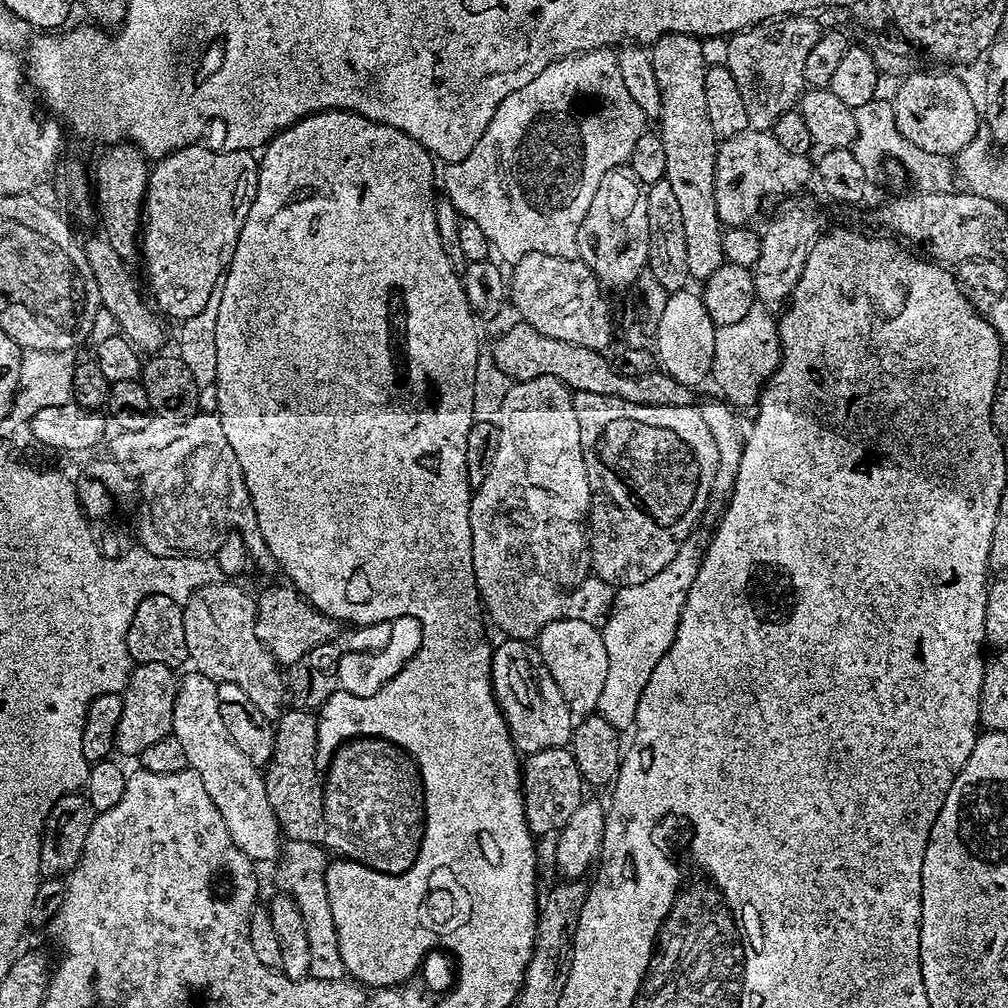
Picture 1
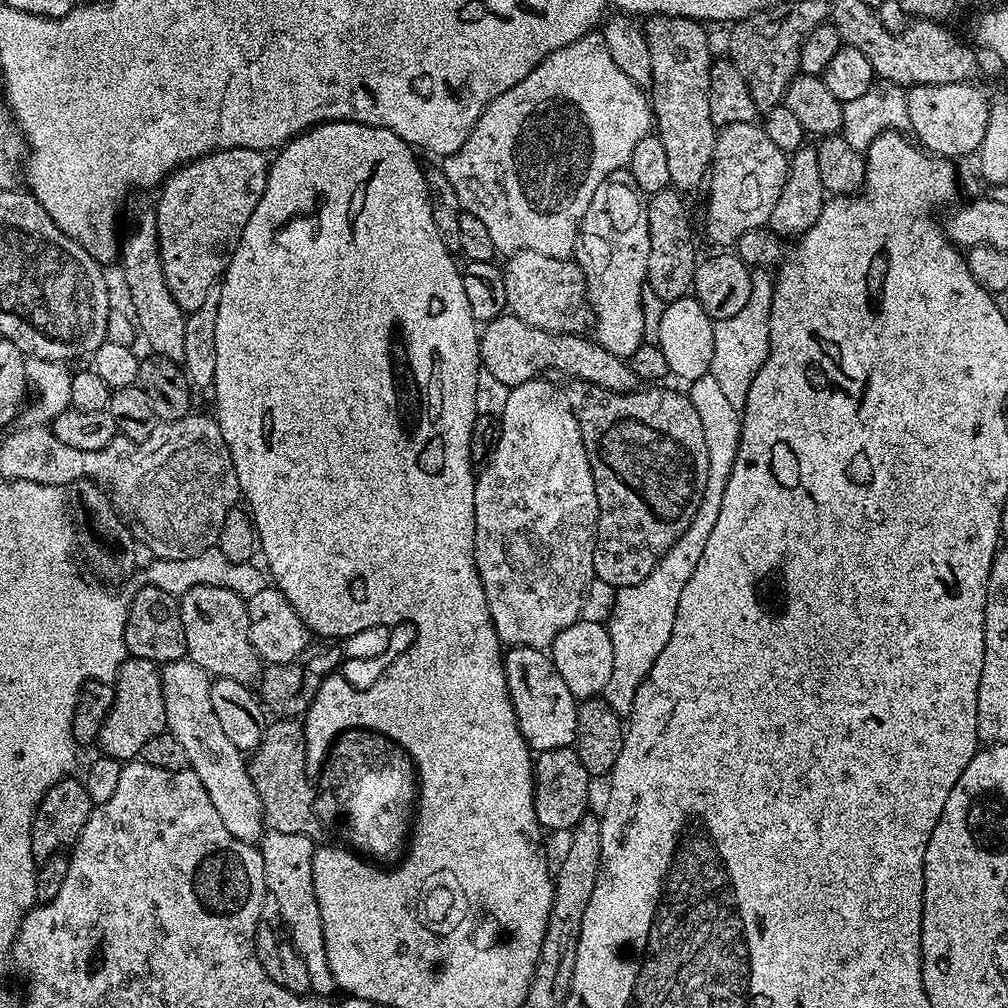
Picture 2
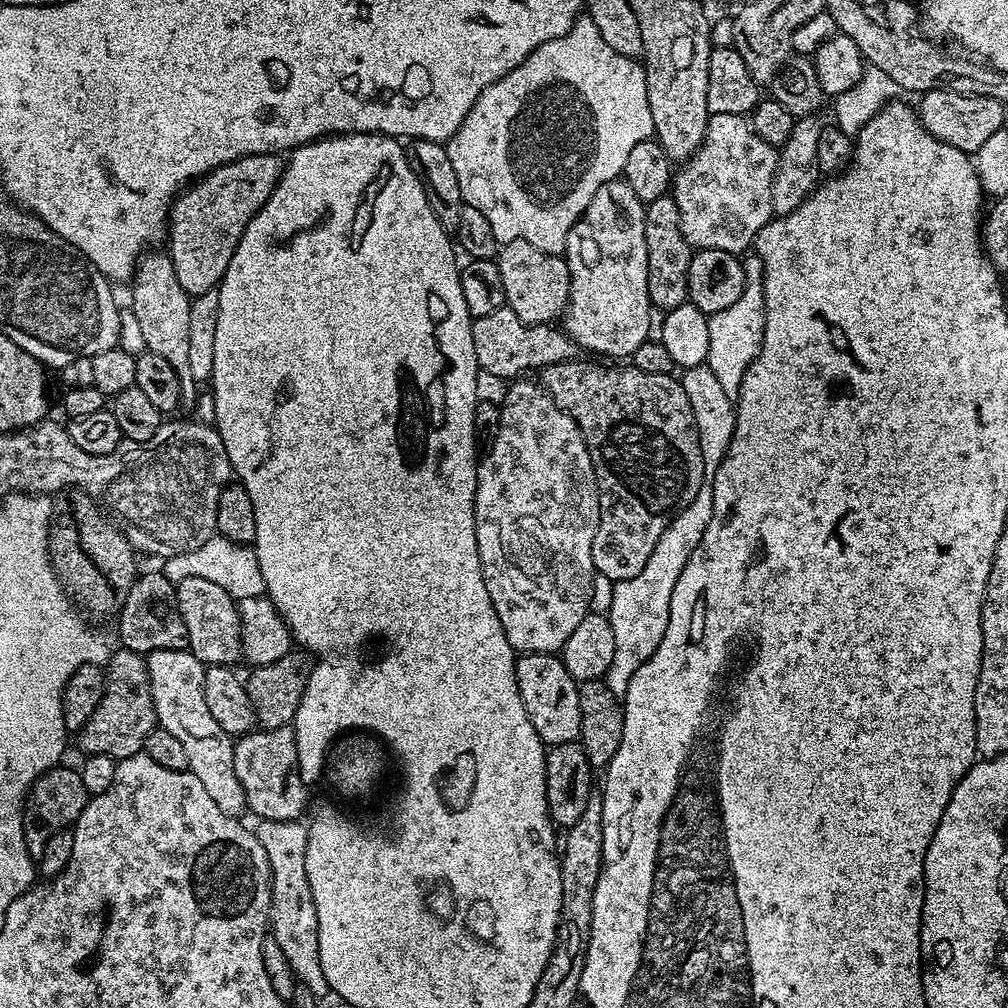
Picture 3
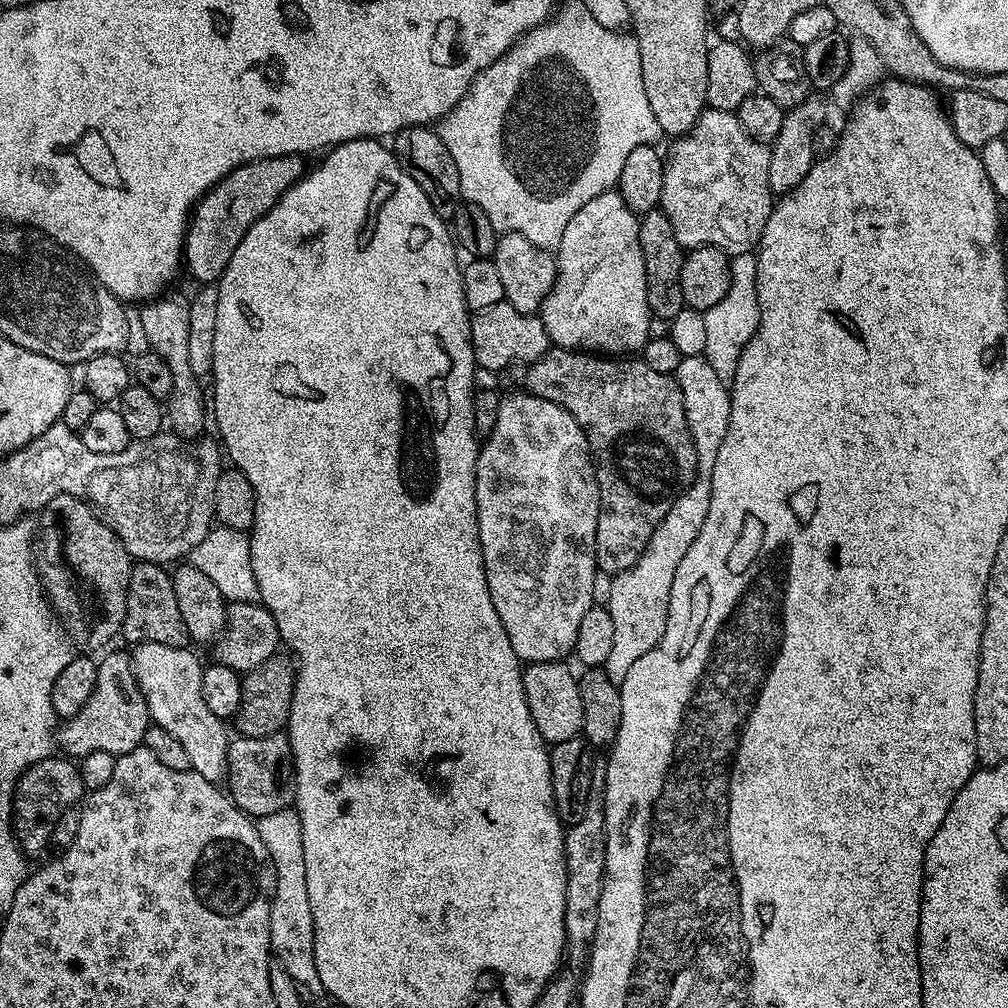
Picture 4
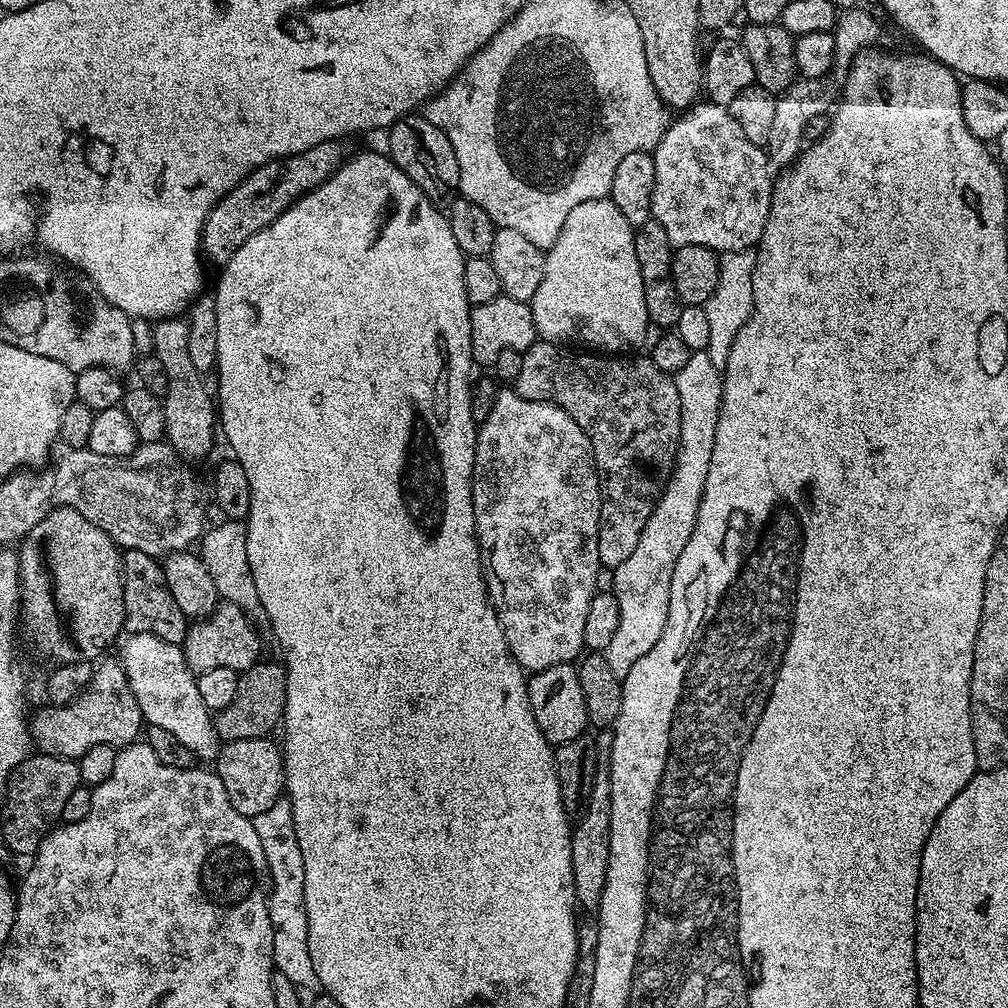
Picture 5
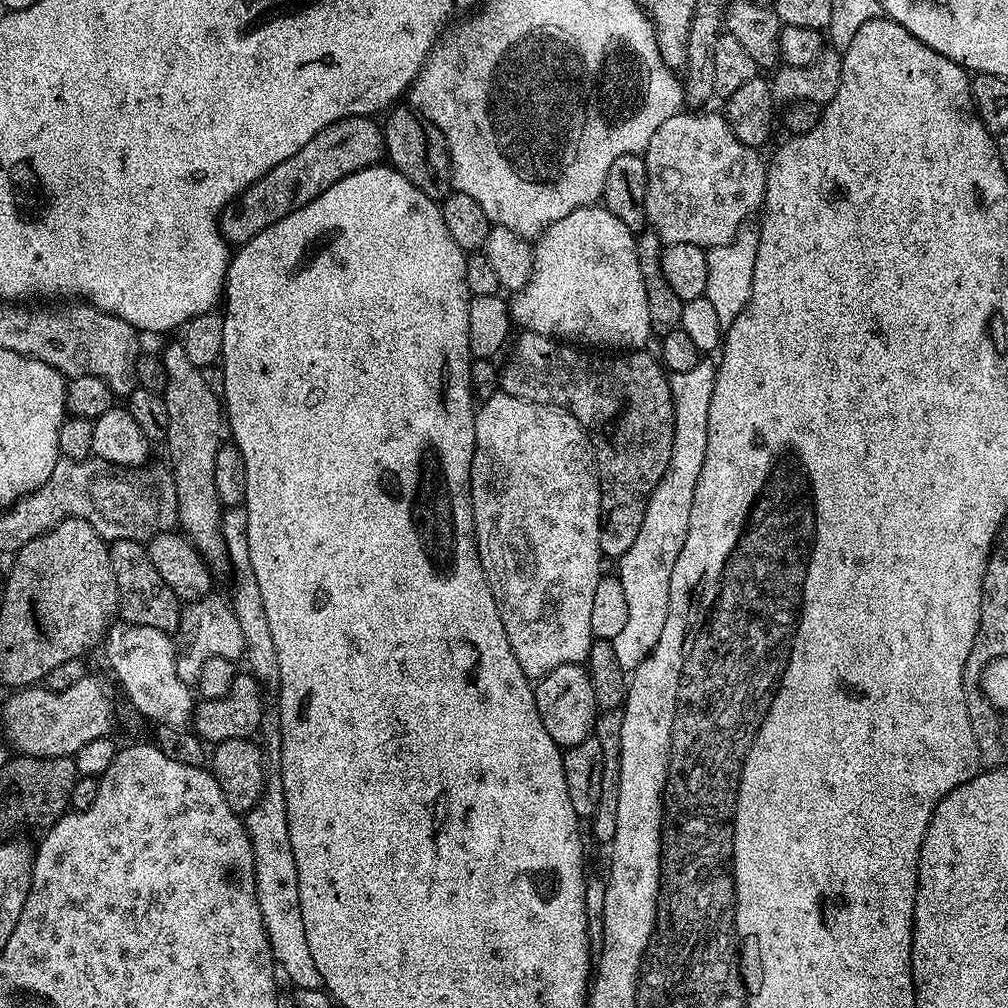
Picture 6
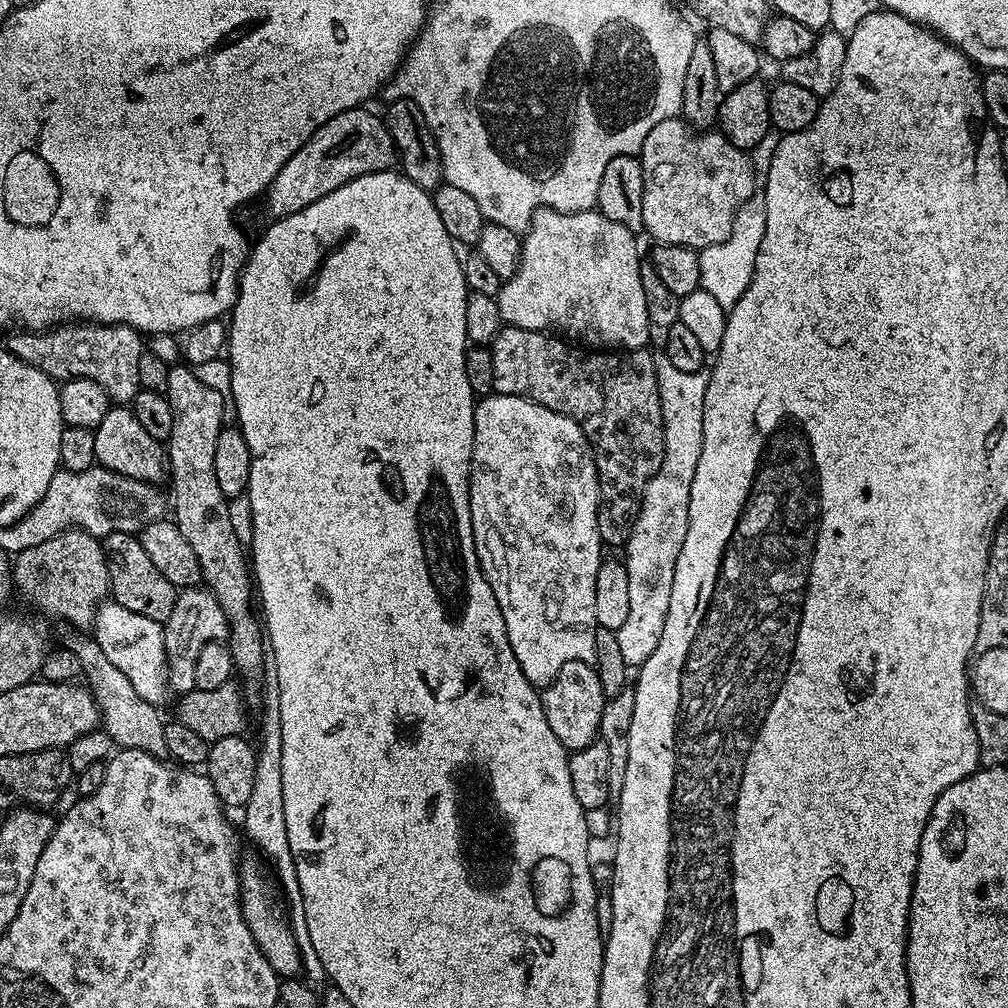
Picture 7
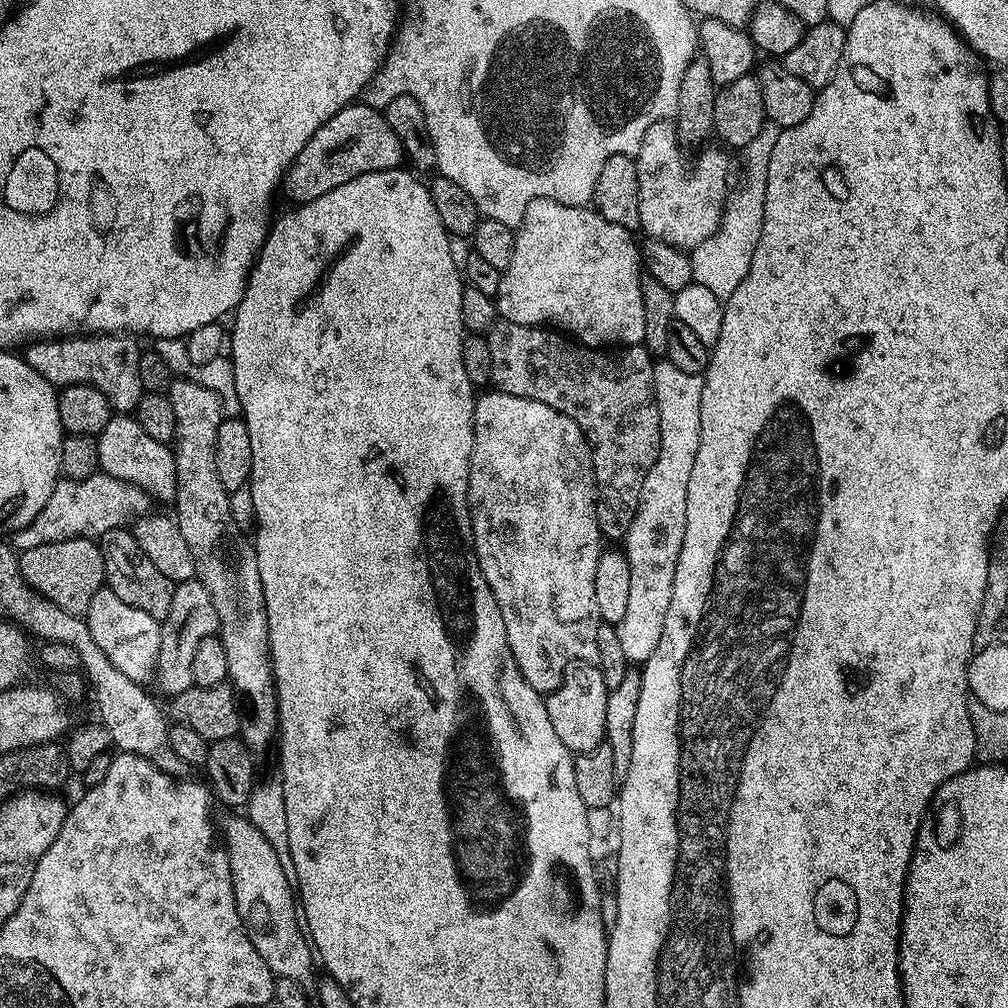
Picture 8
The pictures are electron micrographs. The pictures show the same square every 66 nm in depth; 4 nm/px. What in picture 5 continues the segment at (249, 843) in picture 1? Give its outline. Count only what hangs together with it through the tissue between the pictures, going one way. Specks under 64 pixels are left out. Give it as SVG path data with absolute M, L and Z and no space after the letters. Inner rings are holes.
M137 632L125 635L123 640L118 659L126 670L130 690L134 690L134 698L138 698L145 721L151 726L162 726L162 730L170 730L178 742L183 742L196 755L197 761L215 761L222 741L216 732L213 713L206 702L202 702L202 694L198 694L197 673L186 662L183 647L162 642L162 638L154 634Z

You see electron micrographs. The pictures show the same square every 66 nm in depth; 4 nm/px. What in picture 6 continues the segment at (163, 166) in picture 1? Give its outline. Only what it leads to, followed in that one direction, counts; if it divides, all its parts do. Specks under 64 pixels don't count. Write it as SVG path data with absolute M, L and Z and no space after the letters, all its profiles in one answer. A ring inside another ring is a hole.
M345 116L338 122L327 124L321 132L314 134L314 138L310 138L310 142L306 142L306 146L302 146L302 150L298 150L298 154L294 154L294 158L274 166L274 170L265 174L257 184L250 185L241 196L237 196L232 203L226 205L222 213L222 235L232 246L250 242L250 238L254 238L262 230L266 230L266 226L274 226L274 222L286 218L286 214L290 214L294 210L306 206L306 202L318 198L318 194L322 194L322 190L330 190L330 186L334 186L334 182L342 182L342 178L363 168L373 168L376 164L381 163L385 156L384 129L375 119L367 116Z

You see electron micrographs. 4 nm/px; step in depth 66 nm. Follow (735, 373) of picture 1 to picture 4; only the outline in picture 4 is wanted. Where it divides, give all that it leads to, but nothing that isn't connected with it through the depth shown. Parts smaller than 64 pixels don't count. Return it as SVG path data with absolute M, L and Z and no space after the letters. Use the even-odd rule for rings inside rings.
M737 252L731 257L731 261L732 281L730 290L726 290L726 298L722 298L722 302L710 306L703 312L706 322L706 346L703 356L718 373L718 378L722 378L722 382L726 385L731 385L734 370L738 370L738 358L750 342L750 338L754 338L762 315L762 309L760 309L762 285L758 274L756 252Z

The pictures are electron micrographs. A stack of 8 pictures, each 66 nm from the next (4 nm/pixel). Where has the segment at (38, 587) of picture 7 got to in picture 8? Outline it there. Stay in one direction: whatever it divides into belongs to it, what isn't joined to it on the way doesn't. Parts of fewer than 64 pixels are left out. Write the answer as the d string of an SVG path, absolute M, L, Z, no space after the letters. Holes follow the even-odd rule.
M79 536L73 540L50 542L19 553L20 573L35 592L69 610L79 609L82 601L96 591L104 576L104 559L95 539Z

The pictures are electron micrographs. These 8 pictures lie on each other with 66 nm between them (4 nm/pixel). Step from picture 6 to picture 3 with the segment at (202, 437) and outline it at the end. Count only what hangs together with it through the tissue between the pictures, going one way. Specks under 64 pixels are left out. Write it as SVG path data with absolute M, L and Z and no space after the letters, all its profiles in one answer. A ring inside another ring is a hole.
M154 248L145 251L130 281L132 287L132 316L136 319L136 328L144 339L143 347L149 352L166 358L177 372L180 383L181 401L187 402L196 396L198 385L190 378L189 343L190 343L190 306L192 300L178 286L177 274L174 273L172 259L167 251Z

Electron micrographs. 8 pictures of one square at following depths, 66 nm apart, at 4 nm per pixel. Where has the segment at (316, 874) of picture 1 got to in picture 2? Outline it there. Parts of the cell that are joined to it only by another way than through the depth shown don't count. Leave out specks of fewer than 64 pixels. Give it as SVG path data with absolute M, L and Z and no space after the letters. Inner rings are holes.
M268 828L261 835L258 847L262 854L262 866L264 867L264 886L269 897L276 899L276 908L280 911L280 916L284 919L284 924L288 927L287 939L292 944L294 950L302 956L306 962L307 973L310 974L311 991L317 997L325 998L331 992L337 991L334 982L334 974L330 974L330 966L326 958L326 938L322 934L322 914L318 910L318 898L314 894L314 854L318 844L314 842L312 836L306 834L282 834L282 830Z

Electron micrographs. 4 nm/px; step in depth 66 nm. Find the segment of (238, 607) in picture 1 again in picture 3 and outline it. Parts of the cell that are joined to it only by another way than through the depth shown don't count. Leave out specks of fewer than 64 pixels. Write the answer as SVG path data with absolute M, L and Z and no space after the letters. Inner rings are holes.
M182 578L176 584L176 601L178 614L182 614L182 622L186 622L187 649L194 654L194 658L201 660L205 666L232 666L236 659L241 659L242 641L237 601L230 594L226 594L222 586L209 582L207 578Z

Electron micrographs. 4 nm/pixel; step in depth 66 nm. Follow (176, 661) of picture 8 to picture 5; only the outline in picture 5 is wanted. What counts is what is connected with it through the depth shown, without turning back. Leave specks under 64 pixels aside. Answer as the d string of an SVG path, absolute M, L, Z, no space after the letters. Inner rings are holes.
M220 600L212 613L197 619L189 627L182 645L186 662L193 672L199 674L206 670L214 670L217 666L227 666L235 672L245 672L261 659L260 632L251 616L243 612L234 602Z

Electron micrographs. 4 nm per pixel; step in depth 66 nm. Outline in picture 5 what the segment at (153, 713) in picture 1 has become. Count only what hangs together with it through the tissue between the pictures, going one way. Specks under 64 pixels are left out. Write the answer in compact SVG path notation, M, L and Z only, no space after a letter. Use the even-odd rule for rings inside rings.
M101 659L93 667L90 682L78 698L68 704L43 706L37 710L36 717L31 717L32 742L43 755L79 761L80 756L94 746L110 746L119 750L141 739L146 721L138 706L138 698L134 698L134 690L130 690L126 670L119 659L108 659Z

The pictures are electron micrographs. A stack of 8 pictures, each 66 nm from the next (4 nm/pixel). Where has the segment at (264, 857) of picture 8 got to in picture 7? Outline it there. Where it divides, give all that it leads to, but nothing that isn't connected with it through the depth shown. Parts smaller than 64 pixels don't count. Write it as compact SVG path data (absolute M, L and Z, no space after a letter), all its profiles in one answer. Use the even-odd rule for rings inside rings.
M259 859L257 860L248 860L245 864L243 861L238 868L240 874L240 905L242 906L244 921L250 930L250 934L254 934L254 942L258 942L266 962L270 962L270 966L275 970L276 975L281 978L292 978L302 968L300 947L296 941L296 935L292 933L292 926L287 915L282 914L282 908L280 912L279 906L276 905L277 893L274 891L273 881L270 879L265 865Z

